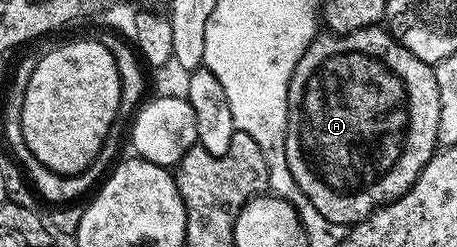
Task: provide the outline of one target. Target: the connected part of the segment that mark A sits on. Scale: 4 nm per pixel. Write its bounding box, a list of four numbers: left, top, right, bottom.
[285,26,439,225]

